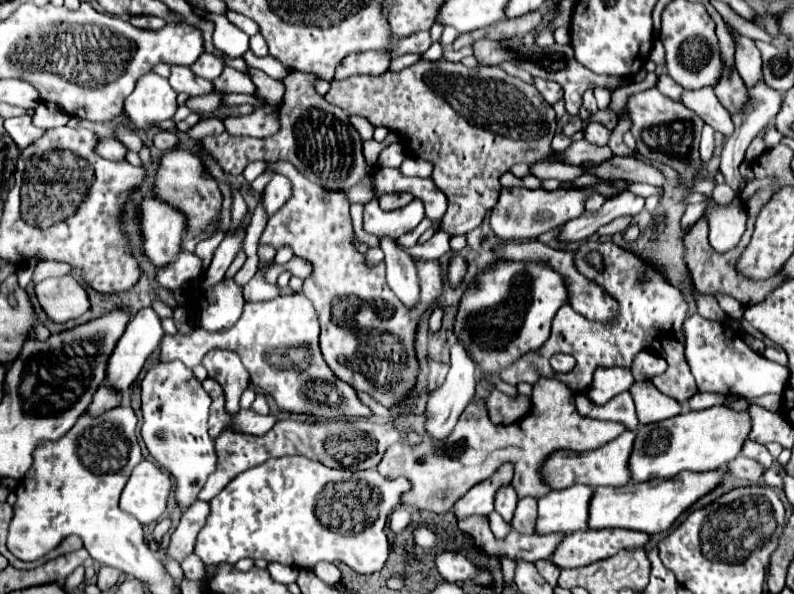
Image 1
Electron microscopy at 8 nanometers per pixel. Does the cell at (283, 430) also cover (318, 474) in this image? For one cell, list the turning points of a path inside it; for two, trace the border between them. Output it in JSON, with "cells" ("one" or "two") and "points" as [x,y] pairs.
{"cells":"two","points":[[260,465],[273,458],[304,456],[305,458],[319,461],[322,465],[326,465],[326,467],[358,471]]}

